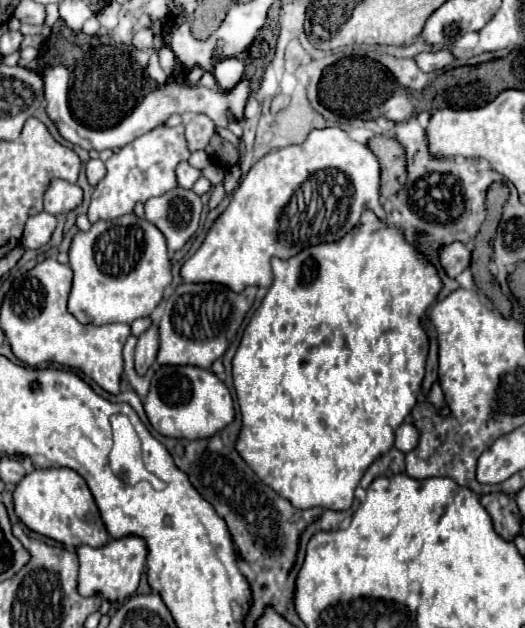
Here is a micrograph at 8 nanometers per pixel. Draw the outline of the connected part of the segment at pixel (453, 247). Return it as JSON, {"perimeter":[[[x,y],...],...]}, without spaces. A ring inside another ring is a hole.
{"perimeter":[[[450,243],[440,247],[440,267],[448,277],[456,277],[470,265],[470,251],[462,243]]]}

